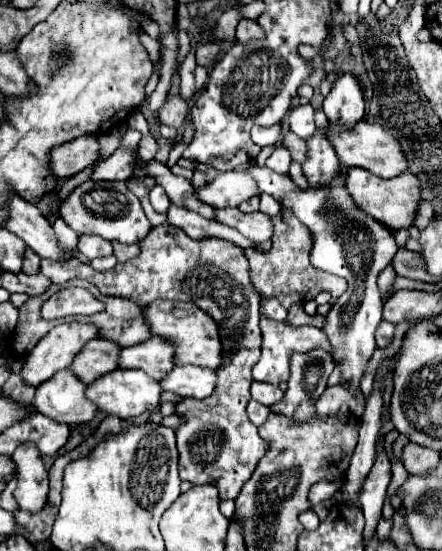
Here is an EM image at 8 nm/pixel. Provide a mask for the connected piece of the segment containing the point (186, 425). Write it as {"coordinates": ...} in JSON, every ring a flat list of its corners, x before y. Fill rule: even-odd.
{"coordinates":[[170,225,154,227,138,245,138,257,118,263,110,271,94,271,90,265,72,257,64,263,42,259,40,273,56,285,66,285,72,279,86,279,94,283,102,295,126,297,138,305,152,303,154,299,190,301,212,315,224,345,222,367,216,371,218,387,212,397,186,397,176,403,174,413,182,417,180,427,174,431,180,455,178,469,182,481,190,481,192,485,214,485,220,493,220,501,236,499,242,485,254,473,258,459,266,453,266,441,258,435,258,427,246,415,252,383,250,371,260,357,260,295,250,281,248,259,244,249,234,247,234,243,222,239,196,241],[154,249,162,251,154,255]]}

